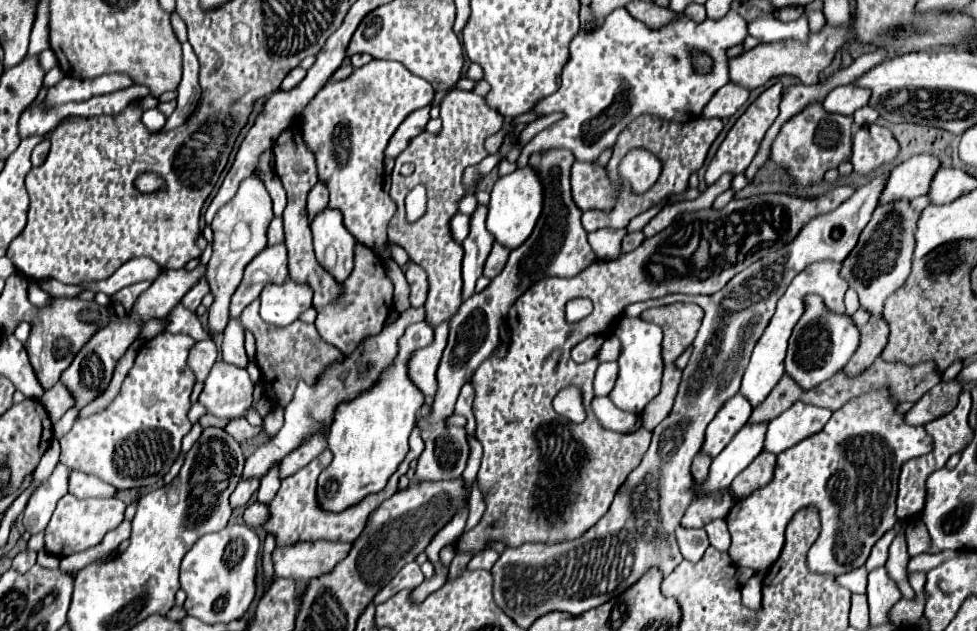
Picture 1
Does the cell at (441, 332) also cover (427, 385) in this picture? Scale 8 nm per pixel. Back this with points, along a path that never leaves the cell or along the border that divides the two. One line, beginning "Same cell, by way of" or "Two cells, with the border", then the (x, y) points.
Same cell, by way of (432, 354)

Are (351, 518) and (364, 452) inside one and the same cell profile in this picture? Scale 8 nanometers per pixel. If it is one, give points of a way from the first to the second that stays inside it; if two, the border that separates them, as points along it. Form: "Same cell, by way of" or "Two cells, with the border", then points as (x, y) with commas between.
Two cells, with the border (325, 510), (334, 513), (344, 512), (346, 509), (356, 506), (368, 495), (383, 491), (386, 485)

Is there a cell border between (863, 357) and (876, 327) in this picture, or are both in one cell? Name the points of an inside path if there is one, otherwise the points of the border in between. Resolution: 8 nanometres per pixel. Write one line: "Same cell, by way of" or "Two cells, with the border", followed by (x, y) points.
Same cell, by way of (872, 342)

